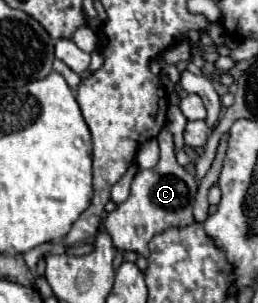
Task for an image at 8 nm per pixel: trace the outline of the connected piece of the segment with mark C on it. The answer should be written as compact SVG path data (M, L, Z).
M163 127L157 135L161 147L161 159L153 169L139 169L131 183L131 195L125 203L117 205L111 213L107 213L103 227L111 235L113 245L119 251L137 251L147 257L147 243L153 235L169 229L169 227L185 227L191 225L193 219L193 201L197 195L197 179L177 163L173 135L167 127Z

